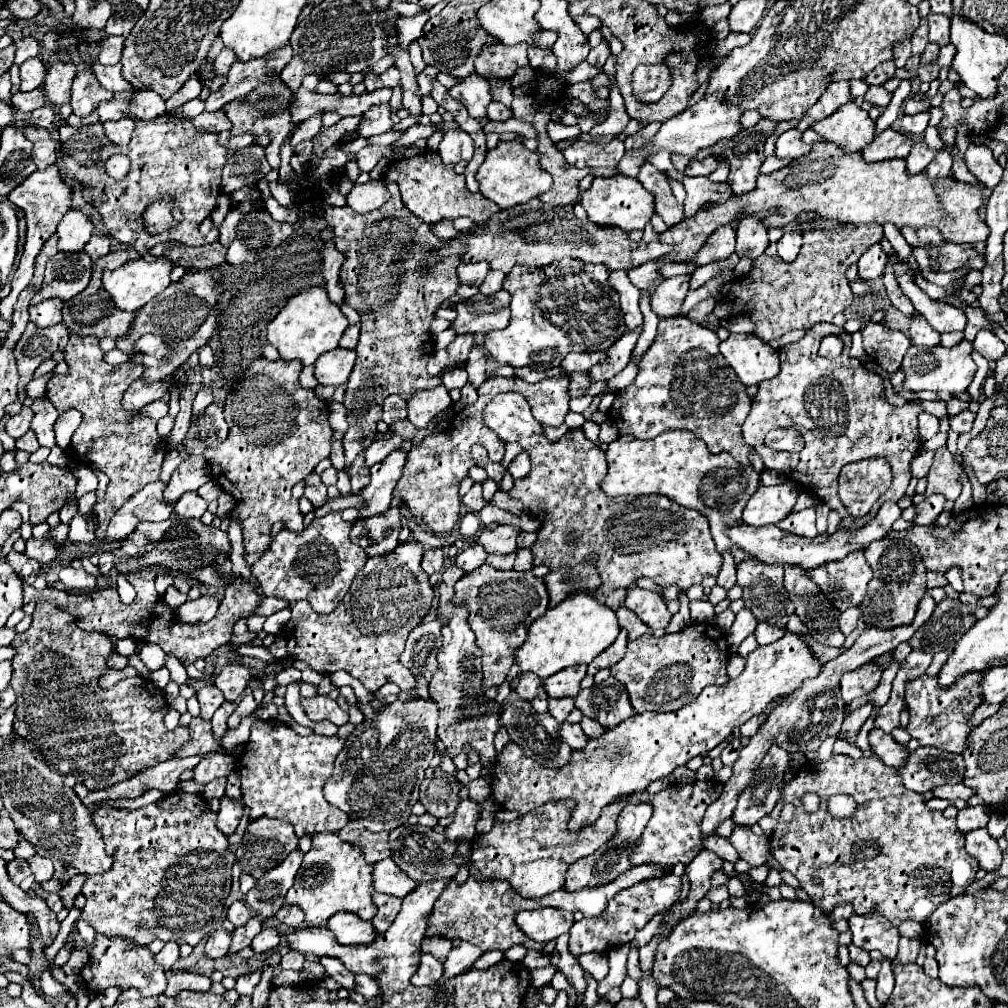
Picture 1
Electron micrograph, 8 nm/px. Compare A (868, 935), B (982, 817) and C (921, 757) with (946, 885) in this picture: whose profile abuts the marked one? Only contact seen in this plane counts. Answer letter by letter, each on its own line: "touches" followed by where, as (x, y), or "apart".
A: touches (877, 914)
B: touches (957, 828)
C: touches (905, 784)

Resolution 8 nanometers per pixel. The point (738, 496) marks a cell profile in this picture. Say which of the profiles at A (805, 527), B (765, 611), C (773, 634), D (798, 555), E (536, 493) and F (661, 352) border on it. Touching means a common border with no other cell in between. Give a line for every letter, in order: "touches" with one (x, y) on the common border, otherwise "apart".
A: apart
B: touches (744, 561)
C: apart
D: touches (733, 540)
E: touches (702, 514)
F: touches (695, 435)

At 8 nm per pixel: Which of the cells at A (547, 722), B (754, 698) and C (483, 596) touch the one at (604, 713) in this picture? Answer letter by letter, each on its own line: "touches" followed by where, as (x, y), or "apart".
A: apart
B: touches (620, 721)
C: apart

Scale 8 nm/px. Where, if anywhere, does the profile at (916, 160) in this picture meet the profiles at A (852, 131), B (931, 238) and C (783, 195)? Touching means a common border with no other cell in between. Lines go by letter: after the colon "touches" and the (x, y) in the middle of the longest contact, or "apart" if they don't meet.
A: apart
B: apart
C: touches (908, 171)

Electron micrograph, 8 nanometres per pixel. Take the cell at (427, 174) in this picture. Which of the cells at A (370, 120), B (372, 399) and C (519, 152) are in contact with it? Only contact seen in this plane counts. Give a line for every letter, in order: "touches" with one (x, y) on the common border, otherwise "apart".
A: apart
B: touches (407, 207)
C: touches (489, 200)

